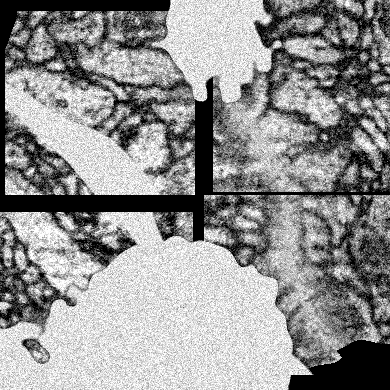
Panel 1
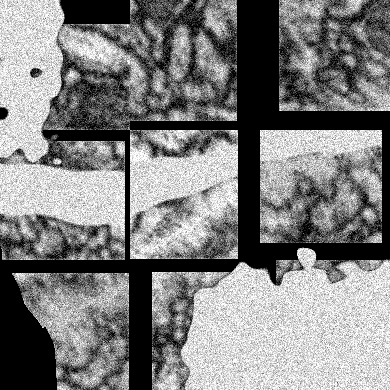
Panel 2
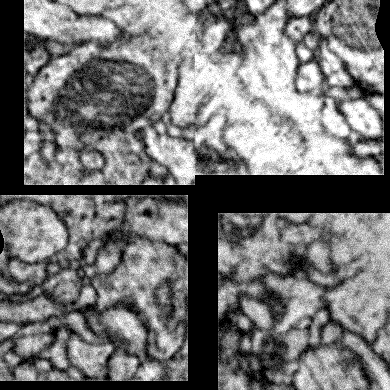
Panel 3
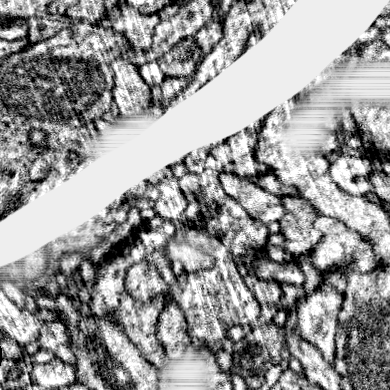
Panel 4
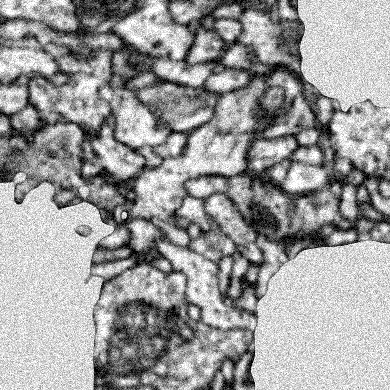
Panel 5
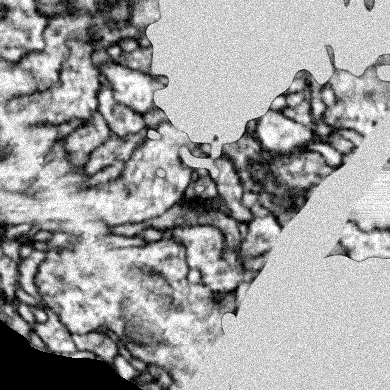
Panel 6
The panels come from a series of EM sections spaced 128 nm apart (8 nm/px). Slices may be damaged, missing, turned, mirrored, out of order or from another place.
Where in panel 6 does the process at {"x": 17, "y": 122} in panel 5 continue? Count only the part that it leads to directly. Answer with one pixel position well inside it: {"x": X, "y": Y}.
{"x": 40, "y": 138}

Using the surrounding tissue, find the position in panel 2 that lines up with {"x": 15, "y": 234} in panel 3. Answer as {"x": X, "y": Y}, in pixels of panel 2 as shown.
{"x": 35, "y": 306}

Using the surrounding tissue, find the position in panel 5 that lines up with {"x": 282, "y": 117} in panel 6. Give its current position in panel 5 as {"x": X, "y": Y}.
{"x": 296, "y": 162}

